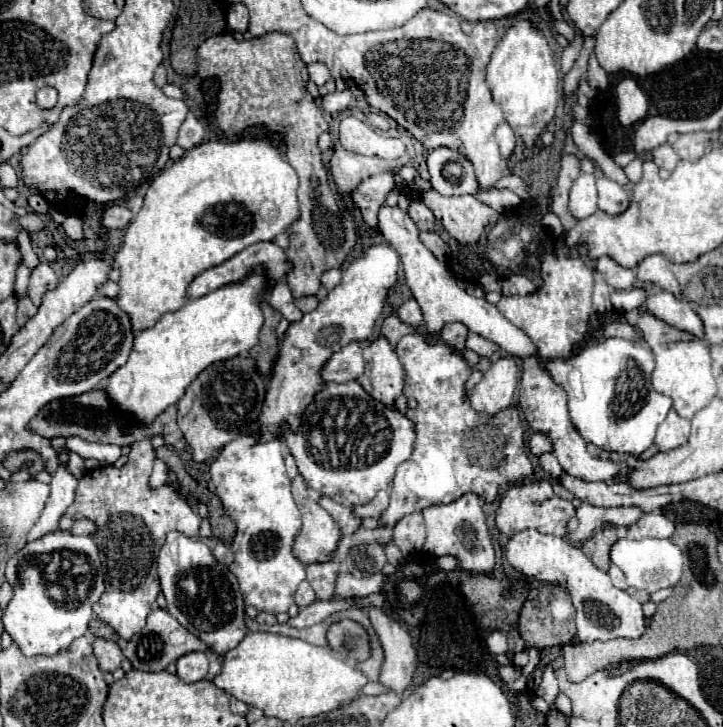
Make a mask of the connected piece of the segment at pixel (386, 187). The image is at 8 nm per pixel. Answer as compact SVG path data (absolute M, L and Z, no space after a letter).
M389 171L385 173L379 173L379 175L373 175L365 181L361 181L353 191L351 191L351 199L353 203L361 209L361 215L363 215L363 221L375 231L379 233L379 221L377 221L377 213L379 213L379 207L383 205L385 201L385 195L389 191L395 189L395 181L393 181L393 175Z

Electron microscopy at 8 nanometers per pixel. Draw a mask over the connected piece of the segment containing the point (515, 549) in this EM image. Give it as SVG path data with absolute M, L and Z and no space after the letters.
M525 529L521 533L515 533L505 549L505 555L509 563L523 573L525 577L533 577L537 581L561 585L575 605L577 617L577 637L583 643L593 641L609 641L615 637L629 637L637 639L645 631L643 623L643 609L637 599L633 599L629 593L613 587L609 575L595 567L595 563L569 539L545 535L537 529Z

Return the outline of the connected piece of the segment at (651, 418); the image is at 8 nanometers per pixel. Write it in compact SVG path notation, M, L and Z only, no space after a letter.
M611 337L603 343L579 349L569 361L557 359L545 367L553 379L565 387L569 413L579 435L605 451L641 455L653 445L657 427L673 407L671 397L657 393L651 385L655 359L643 341L631 343Z

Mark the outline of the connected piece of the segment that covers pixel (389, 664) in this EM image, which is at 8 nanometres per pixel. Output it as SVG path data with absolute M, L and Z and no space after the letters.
M377 607L369 609L369 619L385 655L379 681L391 687L397 695L403 695L403 691L411 685L417 663L417 651L411 643L411 637L397 621L387 617Z

